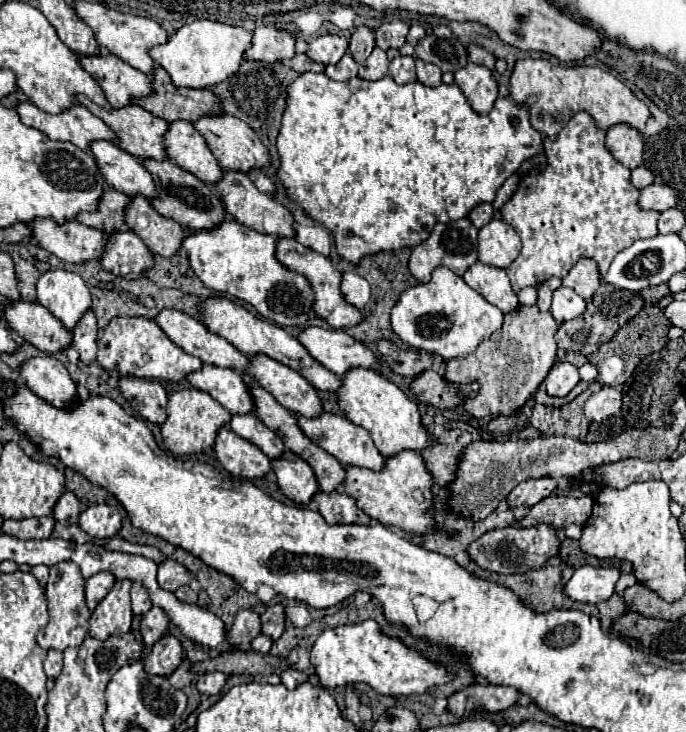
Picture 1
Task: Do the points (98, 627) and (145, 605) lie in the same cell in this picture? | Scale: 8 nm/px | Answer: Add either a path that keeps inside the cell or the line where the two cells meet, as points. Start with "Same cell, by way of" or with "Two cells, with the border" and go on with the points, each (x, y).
Two cells, with the border (132, 583), (130, 597), (132, 611), (136, 619)

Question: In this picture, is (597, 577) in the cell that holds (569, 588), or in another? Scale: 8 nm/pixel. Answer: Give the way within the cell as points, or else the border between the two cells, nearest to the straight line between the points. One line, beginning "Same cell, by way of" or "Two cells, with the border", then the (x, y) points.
Same cell, by way of (584, 583)

